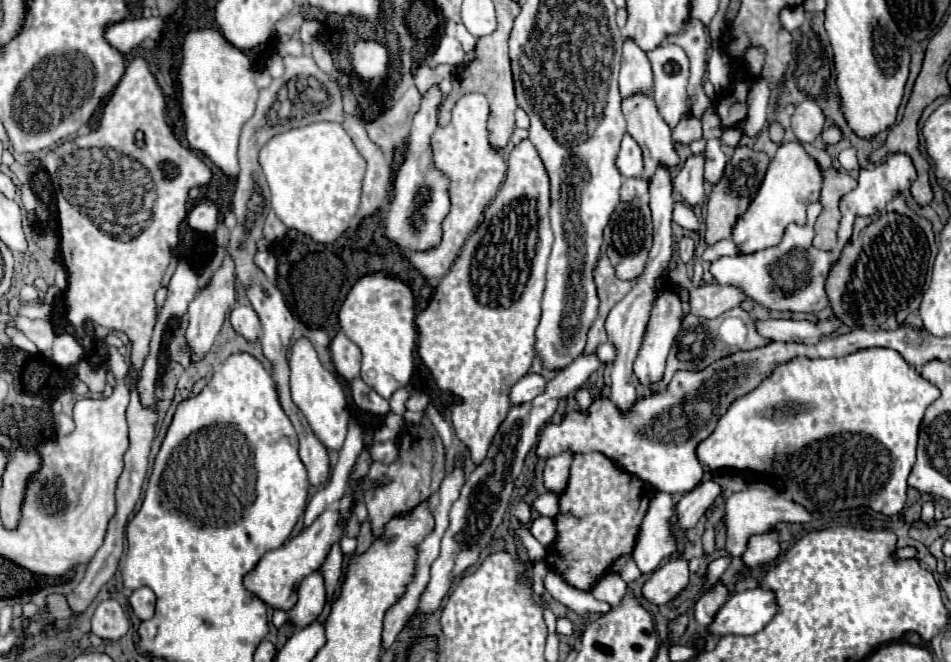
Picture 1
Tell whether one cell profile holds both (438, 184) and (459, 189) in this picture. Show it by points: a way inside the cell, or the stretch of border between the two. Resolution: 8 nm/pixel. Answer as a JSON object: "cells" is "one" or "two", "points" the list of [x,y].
{"cells":"two","points":[[442,226],[444,218],[446,218],[446,216],[450,213],[451,210],[450,179],[441,170],[438,170],[438,168],[436,168],[431,146]]}

